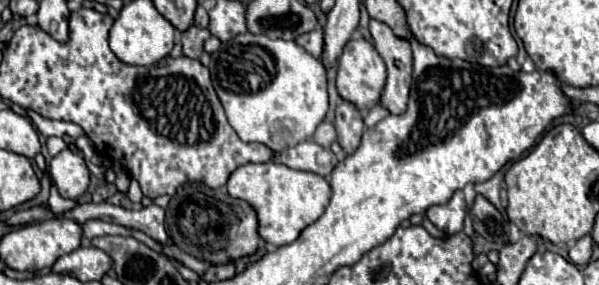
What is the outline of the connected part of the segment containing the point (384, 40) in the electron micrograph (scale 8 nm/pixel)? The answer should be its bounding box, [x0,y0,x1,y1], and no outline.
[370,20,412,114]

